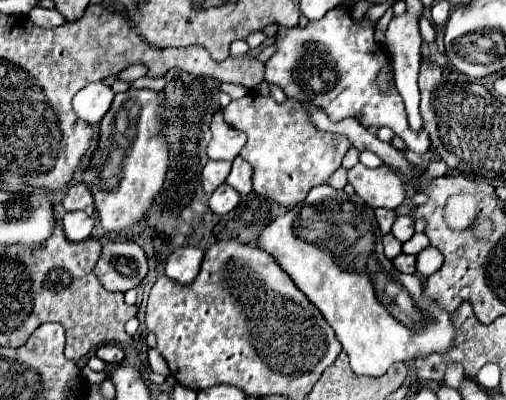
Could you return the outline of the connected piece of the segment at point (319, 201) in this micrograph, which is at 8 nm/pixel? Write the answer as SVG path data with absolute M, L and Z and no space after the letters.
M330 185L310 189L302 203L296 203L286 215L274 219L258 233L256 247L270 253L296 287L320 309L342 343L342 349L348 353L350 367L356 375L380 377L394 363L416 361L418 357L428 357L432 353L446 353L456 345L458 331L450 321L450 313L424 295L420 277L400 273L392 261L386 259L382 231L376 223L374 209L358 195L348 195L344 189L334 189Z

